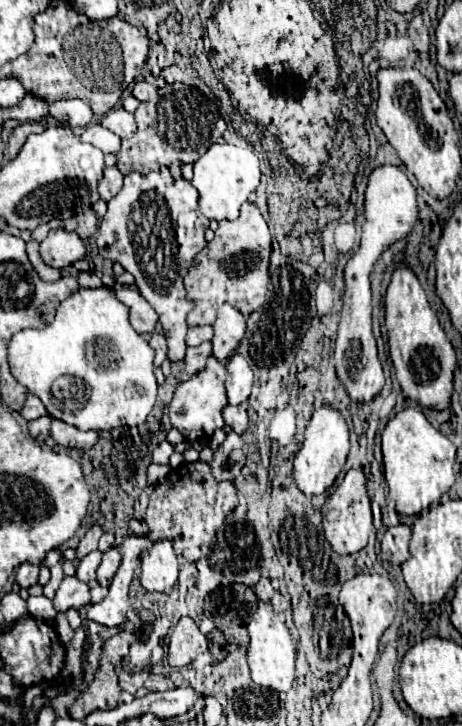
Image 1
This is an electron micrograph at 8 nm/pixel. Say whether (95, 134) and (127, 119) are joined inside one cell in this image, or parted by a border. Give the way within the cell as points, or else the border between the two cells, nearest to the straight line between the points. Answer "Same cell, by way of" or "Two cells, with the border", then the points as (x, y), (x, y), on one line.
Two cells, with the border (98, 122), (103, 127), (110, 129), (113, 133), (115, 133), (115, 135), (118, 135), (122, 139)

